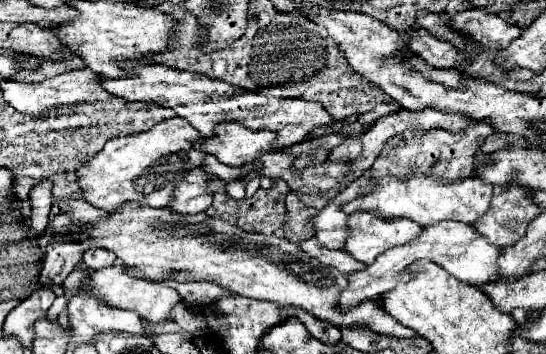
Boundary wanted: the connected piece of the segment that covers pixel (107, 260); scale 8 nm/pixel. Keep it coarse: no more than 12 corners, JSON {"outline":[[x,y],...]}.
{"outline":[[88,249],[84,265],[102,269],[114,263],[108,249]]}

